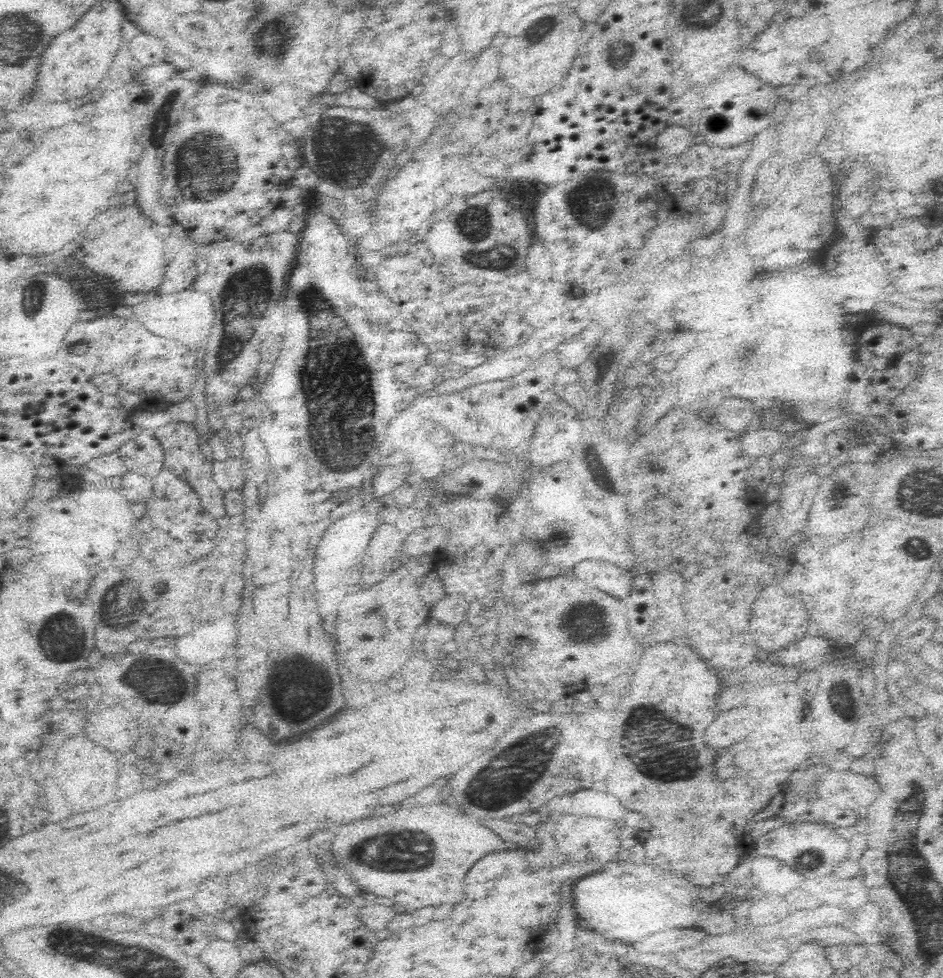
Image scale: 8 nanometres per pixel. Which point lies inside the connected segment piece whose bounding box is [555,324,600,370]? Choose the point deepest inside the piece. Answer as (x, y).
(572, 352)

